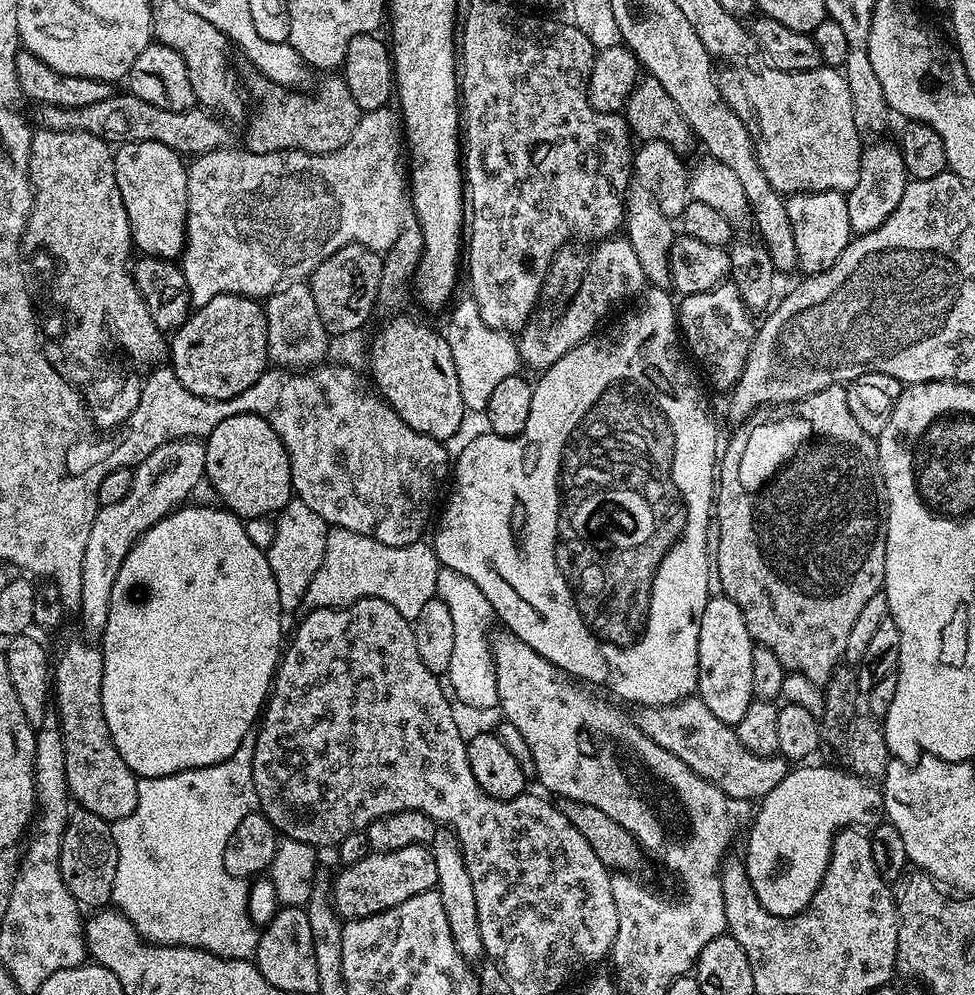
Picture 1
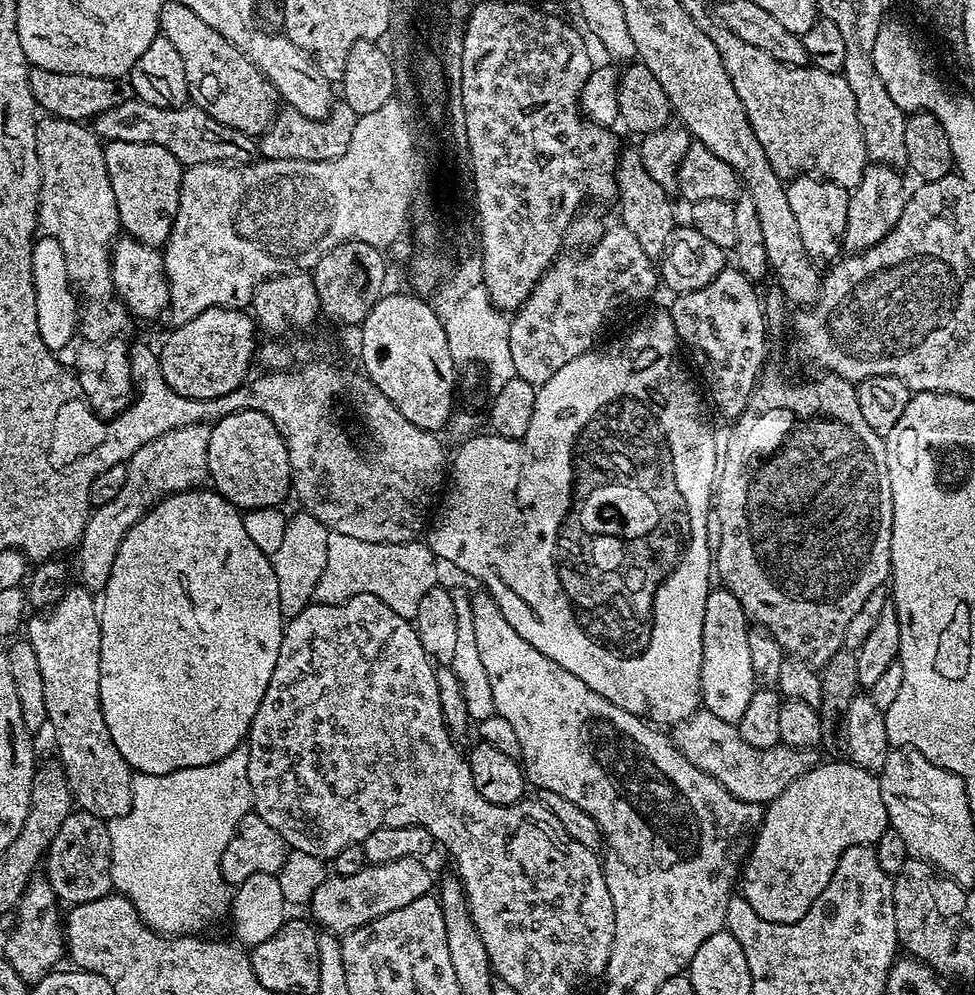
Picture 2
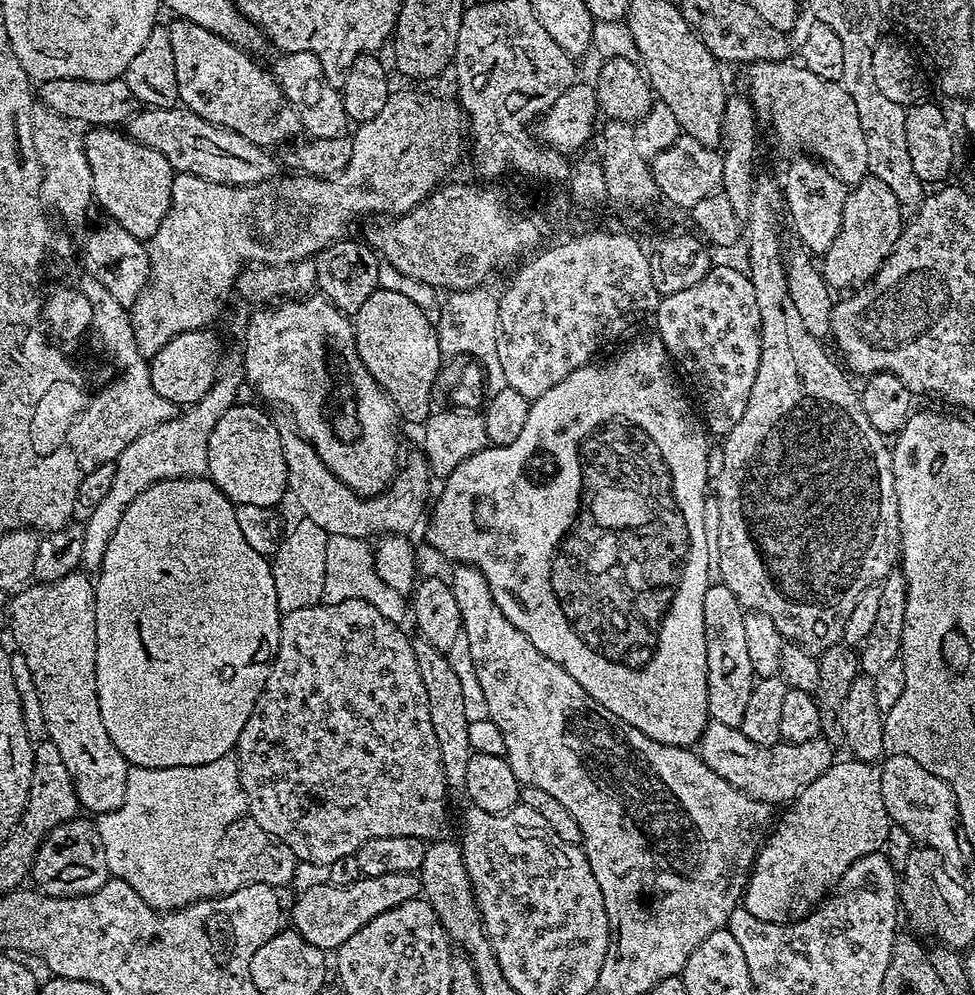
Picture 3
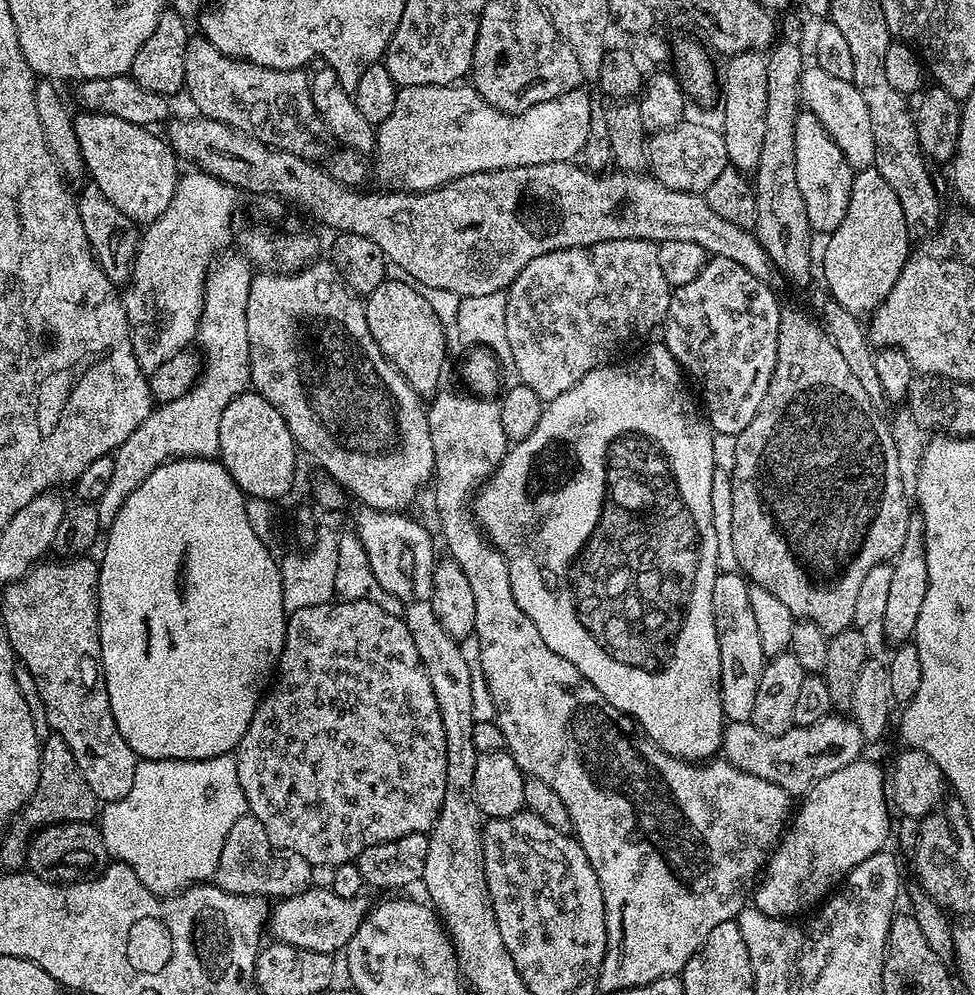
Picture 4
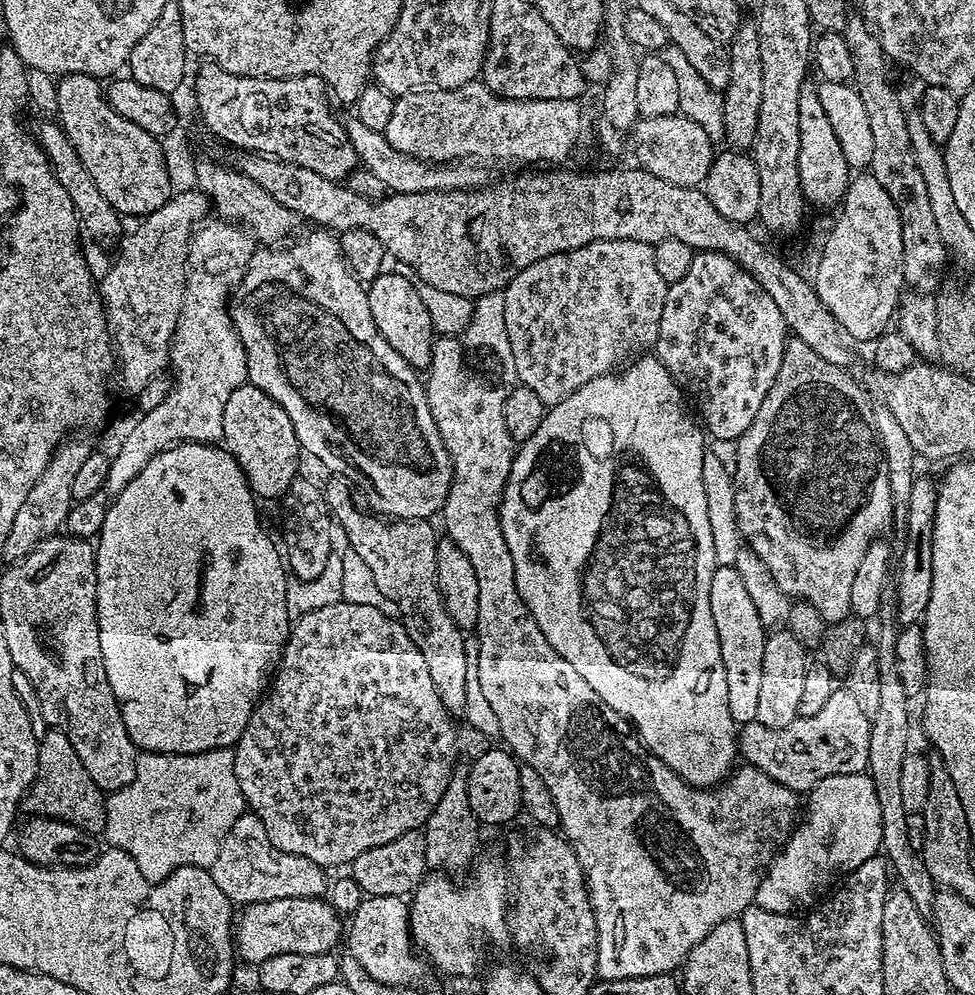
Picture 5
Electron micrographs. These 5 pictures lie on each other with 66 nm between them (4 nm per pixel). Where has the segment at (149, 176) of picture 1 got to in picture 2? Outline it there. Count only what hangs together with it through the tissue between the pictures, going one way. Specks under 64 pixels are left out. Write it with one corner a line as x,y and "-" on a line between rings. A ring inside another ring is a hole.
107,141
104,157
114,200
118,202
121,229
143,244
167,244
168,235
172,233
172,222
178,214
182,165
176,161
174,154
170,154
170,150
142,142

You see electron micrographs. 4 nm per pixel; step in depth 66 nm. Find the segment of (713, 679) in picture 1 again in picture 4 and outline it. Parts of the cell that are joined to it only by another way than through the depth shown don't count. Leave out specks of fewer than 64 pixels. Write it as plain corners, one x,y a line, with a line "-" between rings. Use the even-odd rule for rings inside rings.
739,571
720,572
714,578
712,609
714,626
718,634
720,655
720,693
722,710
728,722
749,722
754,714
754,694
758,690
760,675
766,663
762,638
758,638
758,625
754,610
750,610
749,581

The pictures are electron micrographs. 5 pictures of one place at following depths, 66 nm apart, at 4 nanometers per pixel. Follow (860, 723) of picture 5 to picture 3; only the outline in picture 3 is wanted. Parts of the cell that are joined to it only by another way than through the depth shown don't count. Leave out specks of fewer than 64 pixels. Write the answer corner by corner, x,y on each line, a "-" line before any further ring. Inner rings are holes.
709,719
700,735
698,755
735,788
769,802
796,797
834,763
832,748
824,738
807,740
801,744
759,744
752,742
740,728
726,726
726,722
713,719

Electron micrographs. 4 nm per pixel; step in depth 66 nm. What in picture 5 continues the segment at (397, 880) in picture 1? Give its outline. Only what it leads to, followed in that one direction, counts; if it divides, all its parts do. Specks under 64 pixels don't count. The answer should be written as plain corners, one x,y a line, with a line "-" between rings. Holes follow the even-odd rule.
278,898
265,904
250,904
239,913
234,924
234,943
241,961
252,966
266,962
266,958
274,958
278,954
322,954
332,952
335,944
342,940
341,917
324,898

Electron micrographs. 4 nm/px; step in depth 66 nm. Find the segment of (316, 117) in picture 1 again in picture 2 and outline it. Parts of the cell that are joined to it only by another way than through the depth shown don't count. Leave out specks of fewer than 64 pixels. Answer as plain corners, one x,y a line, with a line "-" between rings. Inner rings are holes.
343,102
332,105
332,111
324,120
308,118
289,106
281,107
272,125
258,137
259,155
265,160
333,160
346,154
356,117
356,112

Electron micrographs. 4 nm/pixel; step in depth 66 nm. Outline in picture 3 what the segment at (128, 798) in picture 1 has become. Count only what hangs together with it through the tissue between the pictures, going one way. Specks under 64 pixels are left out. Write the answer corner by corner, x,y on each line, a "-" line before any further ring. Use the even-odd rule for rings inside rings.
77,570
58,578
49,584
31,583
21,592
15,593
10,600
10,632
20,643
19,655
26,658
42,702
42,714
48,727
47,739
58,746
66,768
76,787
81,809
89,808
92,814
113,812
126,802
126,782
128,781
129,762
114,746
110,730
102,720
102,710
98,700
96,681
96,586
87,571

